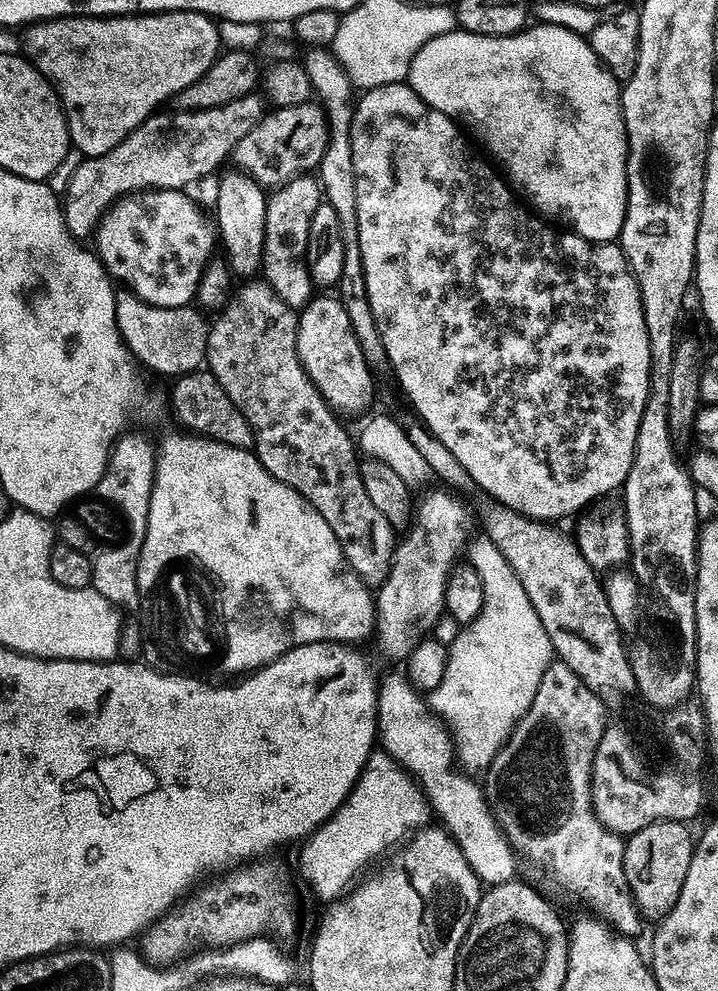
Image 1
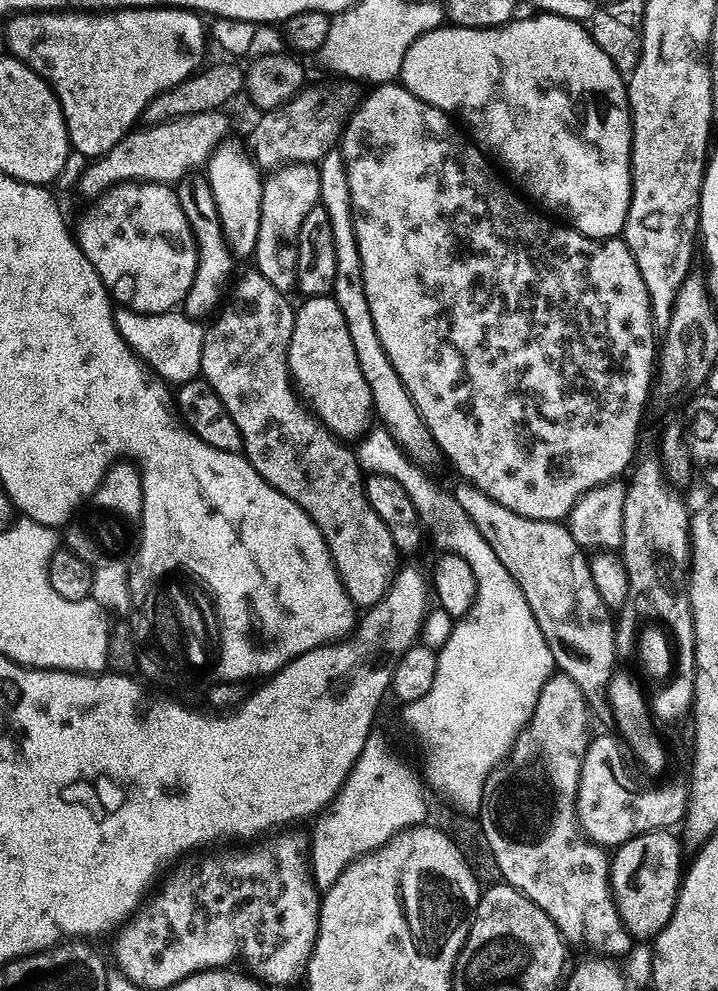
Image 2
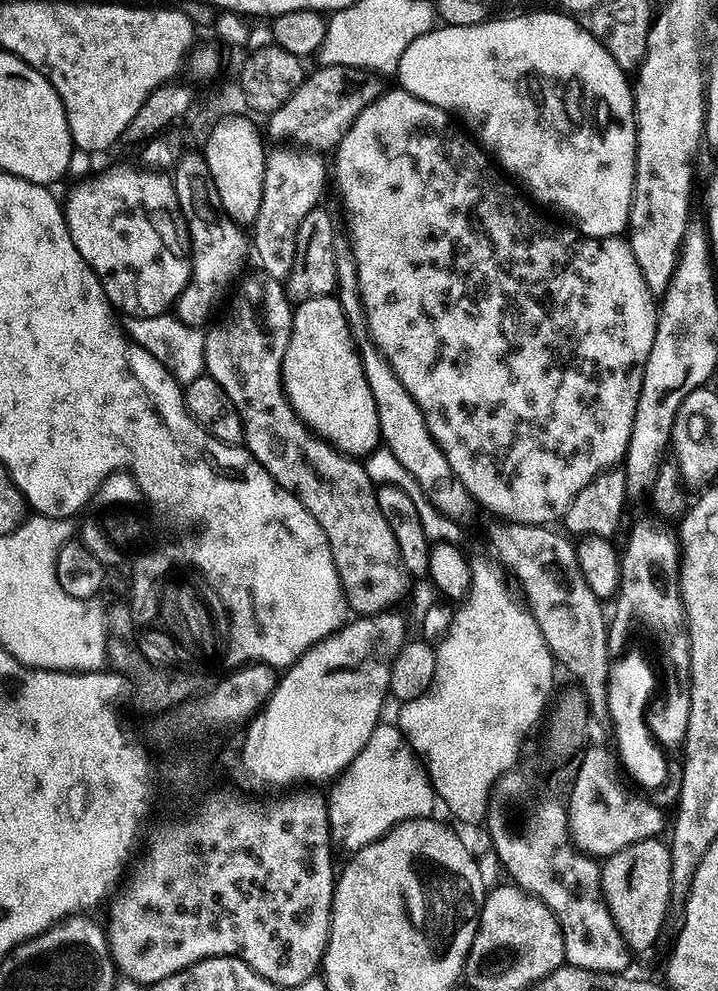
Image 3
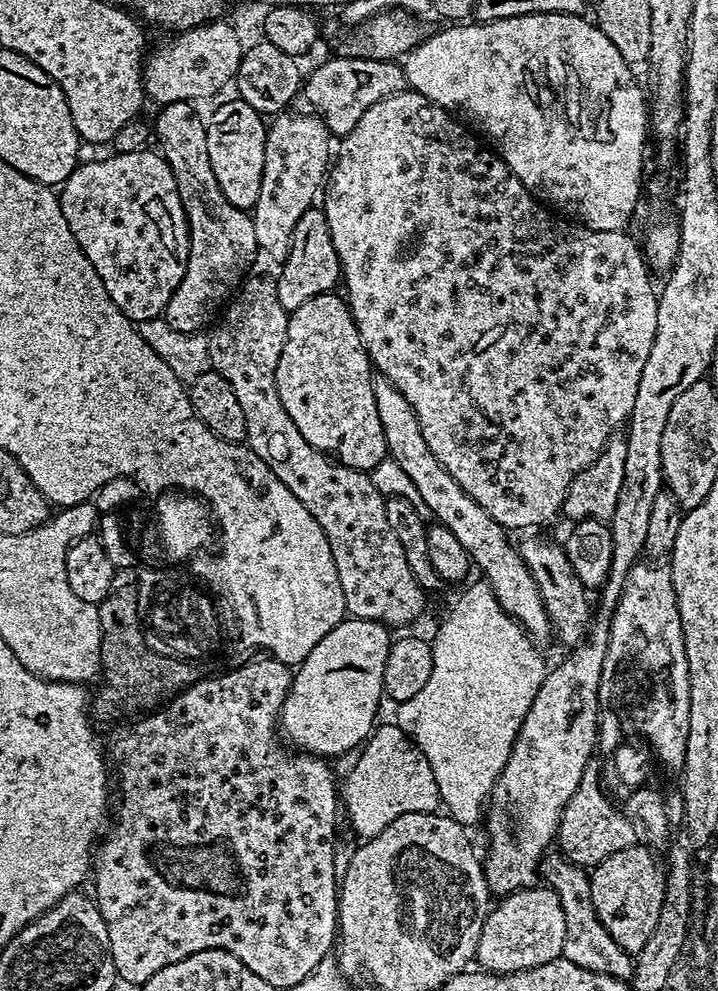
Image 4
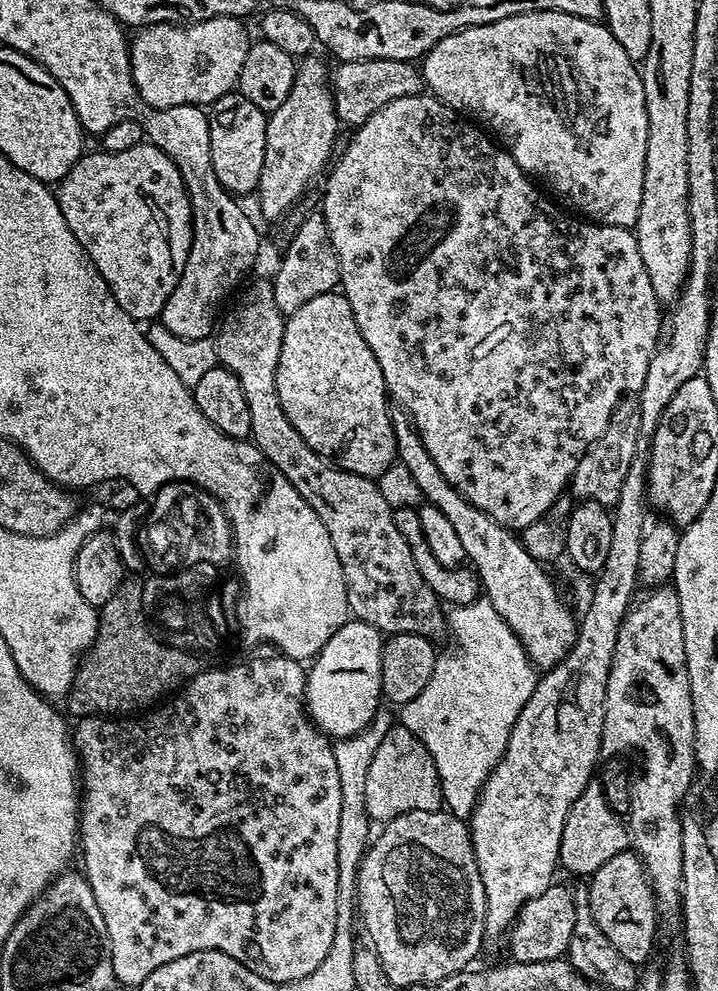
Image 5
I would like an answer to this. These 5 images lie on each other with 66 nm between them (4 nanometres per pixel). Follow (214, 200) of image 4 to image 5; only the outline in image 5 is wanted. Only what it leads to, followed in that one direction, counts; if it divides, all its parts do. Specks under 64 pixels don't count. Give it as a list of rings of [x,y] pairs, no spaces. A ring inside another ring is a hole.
[[[130,88],[130,106],[126,106],[126,115],[120,116],[122,121],[135,122],[144,132],[145,139],[160,148],[174,162],[182,174],[184,188],[192,210],[192,242],[186,266],[179,278],[178,286],[171,292],[166,306],[160,315],[160,323],[170,333],[187,340],[205,340],[215,329],[218,315],[216,312],[224,298],[235,288],[244,274],[251,268],[260,246],[258,230],[240,203],[227,192],[214,173],[213,159],[210,155],[210,132],[207,111],[196,104],[183,104],[166,108],[150,107],[138,94],[137,88]]]

